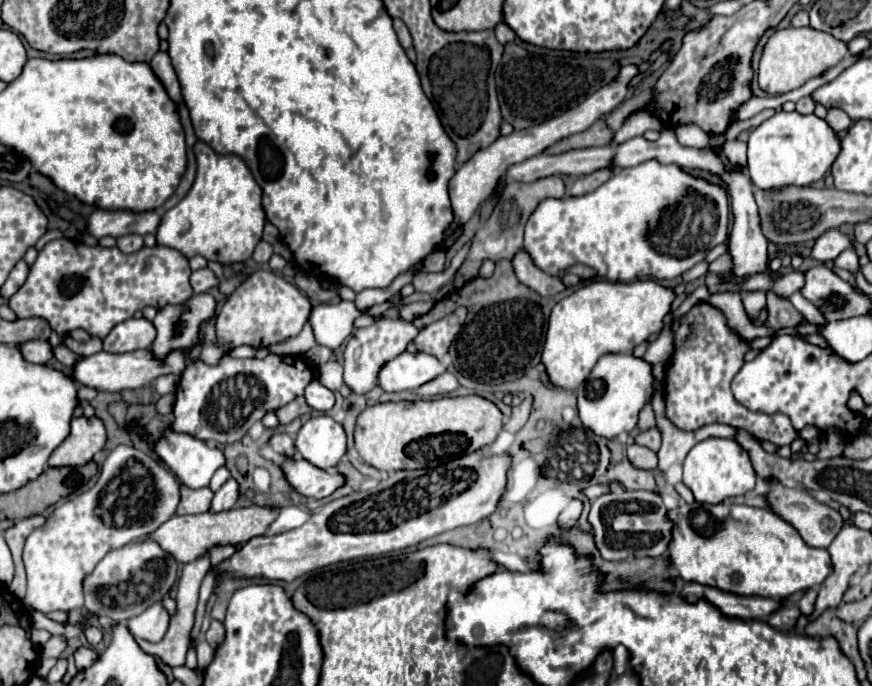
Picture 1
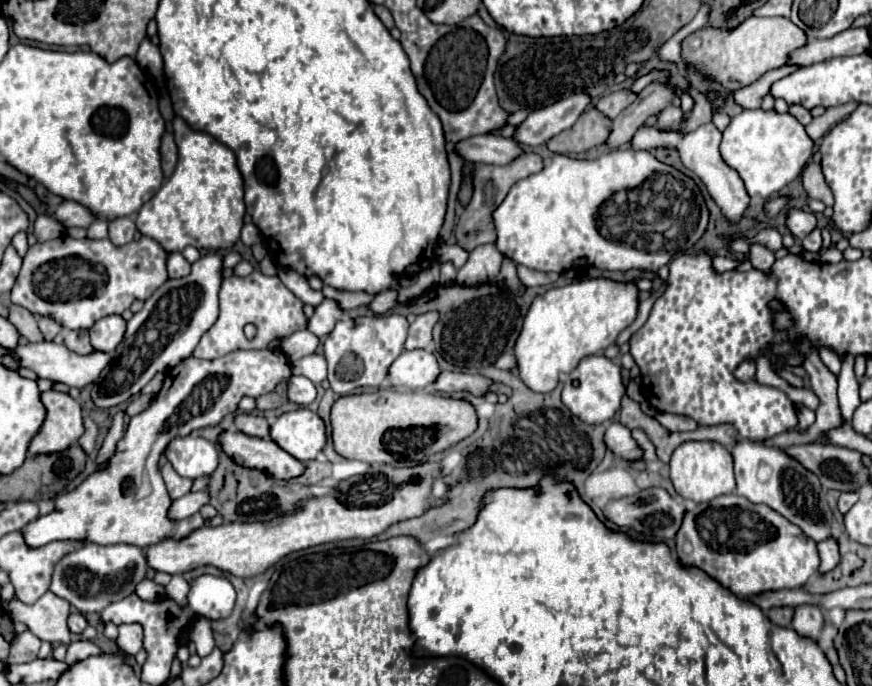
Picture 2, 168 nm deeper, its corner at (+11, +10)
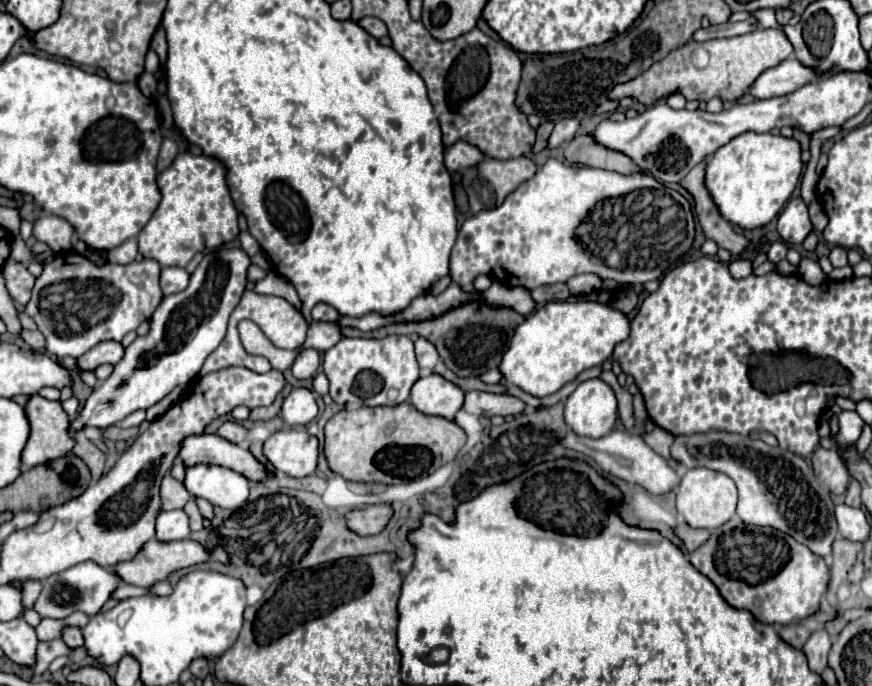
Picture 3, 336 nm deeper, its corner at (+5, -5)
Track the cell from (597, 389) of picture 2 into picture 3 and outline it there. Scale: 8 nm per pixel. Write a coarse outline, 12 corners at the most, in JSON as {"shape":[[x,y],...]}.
{"shape":[[599,378],[565,402],[565,424],[579,436],[615,426],[615,394]]}

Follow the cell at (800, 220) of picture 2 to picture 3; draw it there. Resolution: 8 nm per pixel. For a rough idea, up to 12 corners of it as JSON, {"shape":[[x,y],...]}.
{"shape":[[801,196],[777,220],[785,244],[801,244],[813,226]]}

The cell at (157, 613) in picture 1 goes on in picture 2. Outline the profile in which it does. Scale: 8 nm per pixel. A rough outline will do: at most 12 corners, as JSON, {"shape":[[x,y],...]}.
{"shape":[[121,623],[117,637],[123,655],[143,647],[139,623]]}

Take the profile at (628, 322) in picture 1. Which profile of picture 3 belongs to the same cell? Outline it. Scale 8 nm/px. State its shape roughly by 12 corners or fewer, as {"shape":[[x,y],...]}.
{"shape":[[547,302],[515,328],[499,372],[545,398],[609,360],[629,318]]}

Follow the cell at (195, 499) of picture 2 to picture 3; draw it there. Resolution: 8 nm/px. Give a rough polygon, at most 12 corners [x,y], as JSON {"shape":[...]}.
{"shape":[[183,510],[161,512],[155,538],[161,542],[185,540],[189,518]]}

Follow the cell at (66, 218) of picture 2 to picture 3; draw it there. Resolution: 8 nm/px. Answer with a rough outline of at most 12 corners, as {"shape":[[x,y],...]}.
{"shape":[[41,216],[33,236],[57,254],[71,250],[75,230],[59,216]]}

